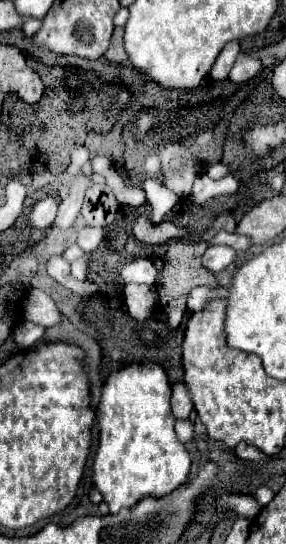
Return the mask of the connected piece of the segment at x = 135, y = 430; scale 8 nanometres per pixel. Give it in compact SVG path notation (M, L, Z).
M131 362L111 368L95 410L99 448L93 458L91 476L111 514L135 506L143 496L165 496L187 480L191 456L175 436L175 416L169 398L171 382L159 364Z

